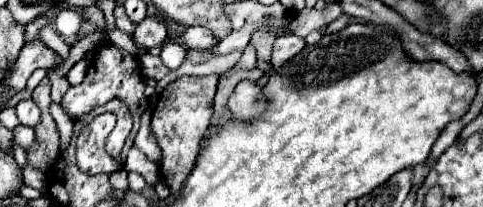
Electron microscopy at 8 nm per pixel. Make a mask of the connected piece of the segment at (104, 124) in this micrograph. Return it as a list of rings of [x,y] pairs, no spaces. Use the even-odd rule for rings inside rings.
[[[103,113],[95,117],[87,127],[83,127],[77,137],[77,163],[79,169],[97,175],[97,173],[113,173],[121,169],[119,159],[113,159],[105,151],[105,141],[115,127],[115,115]]]

